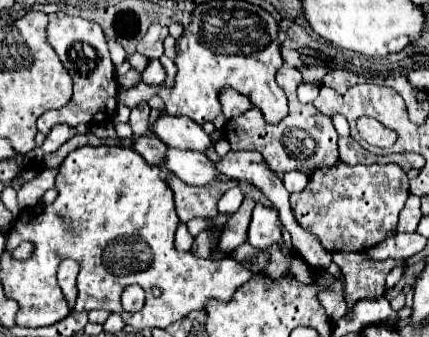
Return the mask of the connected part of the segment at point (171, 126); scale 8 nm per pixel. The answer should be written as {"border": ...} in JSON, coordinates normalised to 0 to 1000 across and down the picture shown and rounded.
{"border":[[[373,341],[359,371],[364,407],[373,407],[392,436],[429,442],[429,448],[466,448],[499,436],[494,407],[471,383],[471,371],[452,365],[443,347],[396,347]]]}

